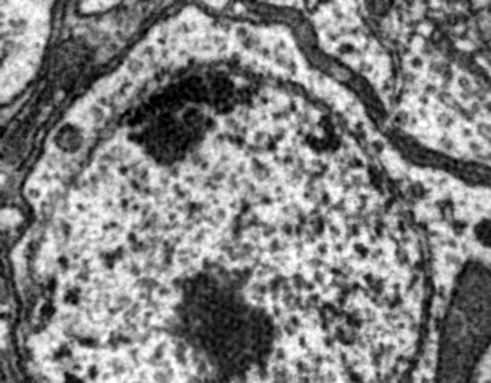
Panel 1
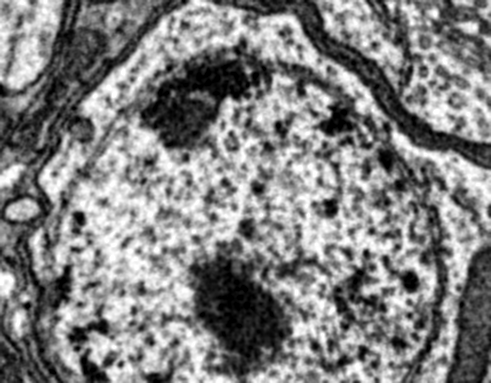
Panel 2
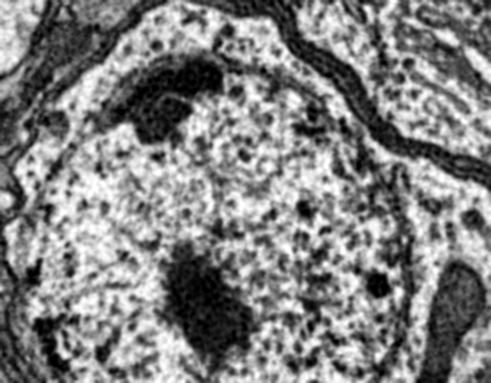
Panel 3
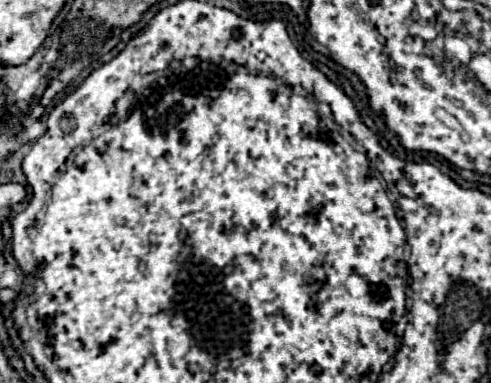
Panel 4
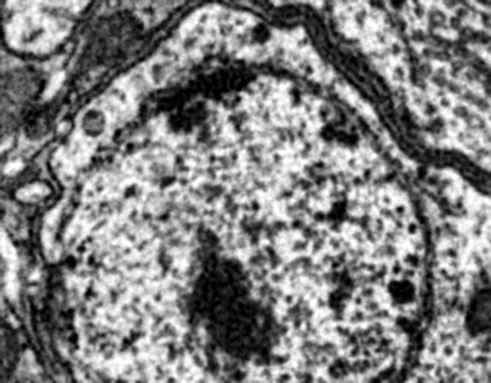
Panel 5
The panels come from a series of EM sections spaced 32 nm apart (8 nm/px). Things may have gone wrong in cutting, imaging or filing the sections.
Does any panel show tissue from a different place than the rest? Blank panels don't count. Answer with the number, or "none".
none

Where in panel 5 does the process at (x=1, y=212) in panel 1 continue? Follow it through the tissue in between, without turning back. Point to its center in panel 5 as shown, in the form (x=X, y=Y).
(x=32, y=193)

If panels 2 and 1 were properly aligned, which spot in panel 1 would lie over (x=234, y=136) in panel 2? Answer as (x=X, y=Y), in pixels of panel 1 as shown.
(x=222, y=150)

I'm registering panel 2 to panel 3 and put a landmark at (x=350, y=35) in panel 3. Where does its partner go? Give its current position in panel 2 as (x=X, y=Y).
(x=372, y=32)

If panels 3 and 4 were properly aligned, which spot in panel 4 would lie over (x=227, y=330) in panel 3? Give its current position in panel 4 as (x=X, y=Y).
(x=229, y=331)

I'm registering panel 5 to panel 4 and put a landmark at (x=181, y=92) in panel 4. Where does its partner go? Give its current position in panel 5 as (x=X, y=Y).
(x=206, y=91)

